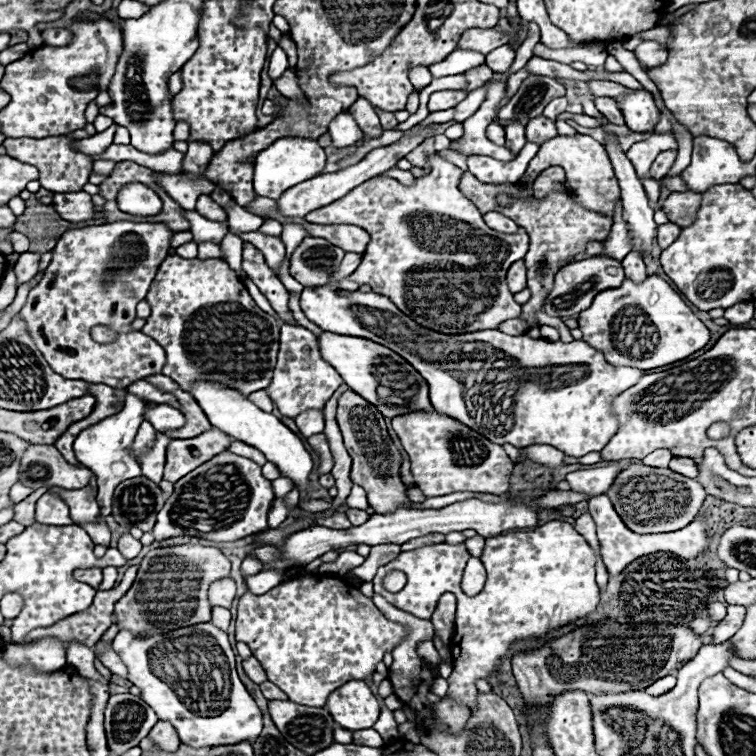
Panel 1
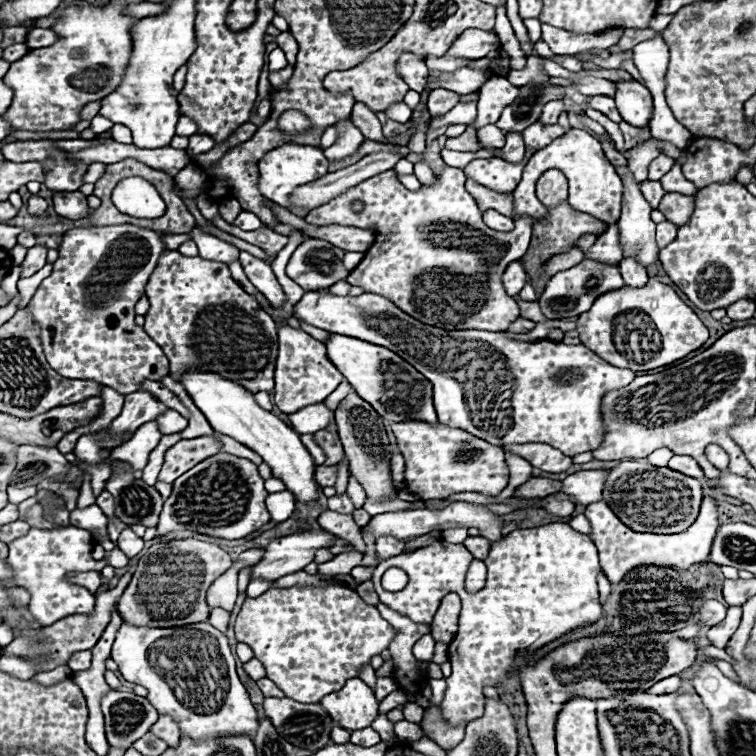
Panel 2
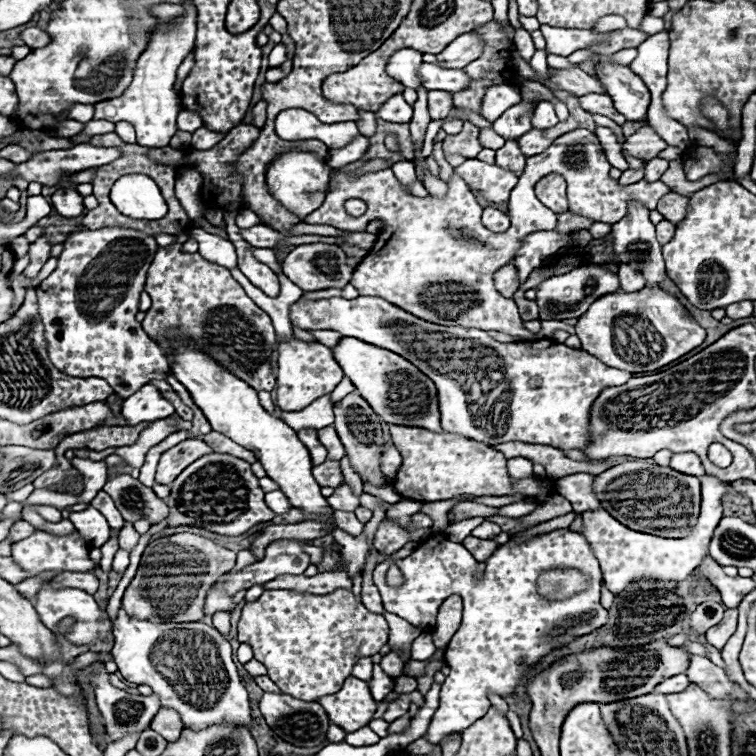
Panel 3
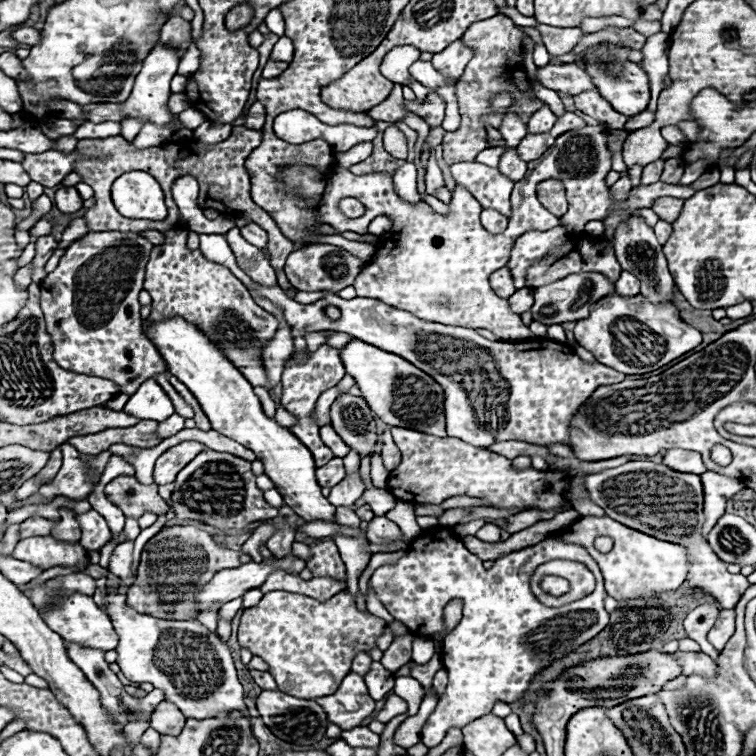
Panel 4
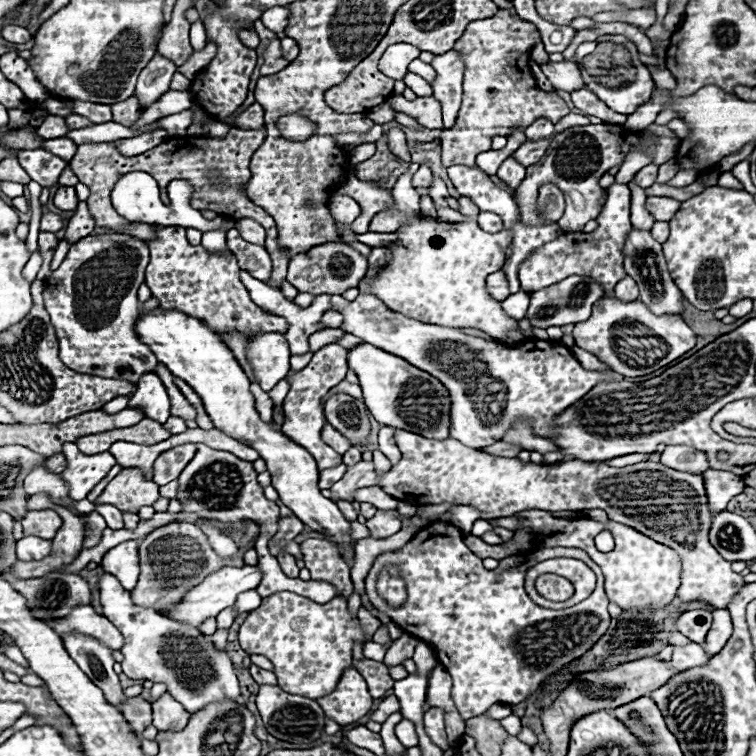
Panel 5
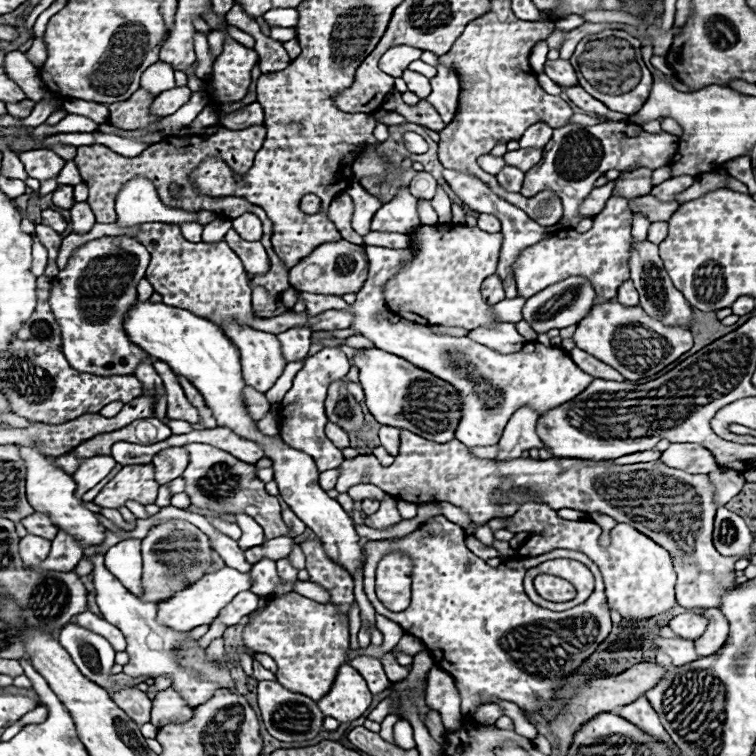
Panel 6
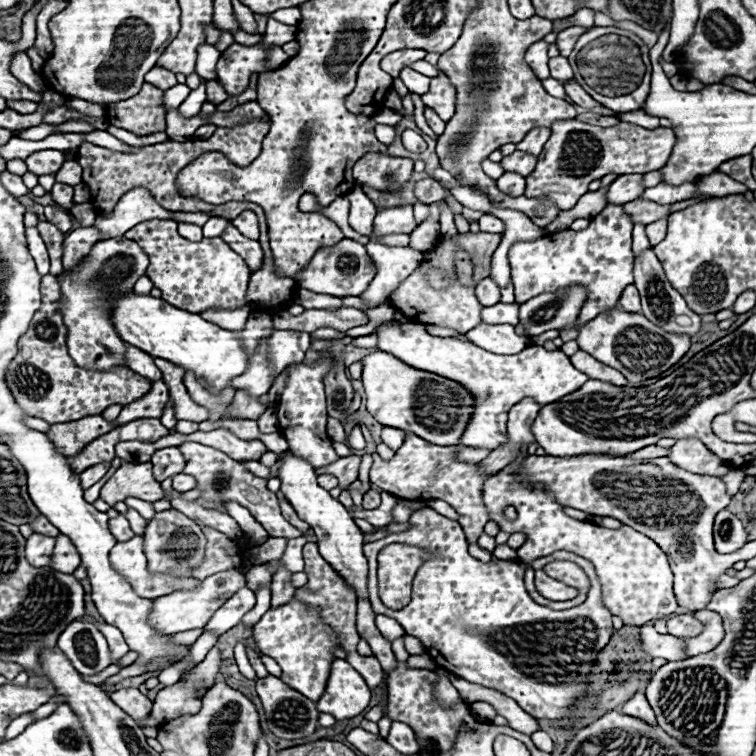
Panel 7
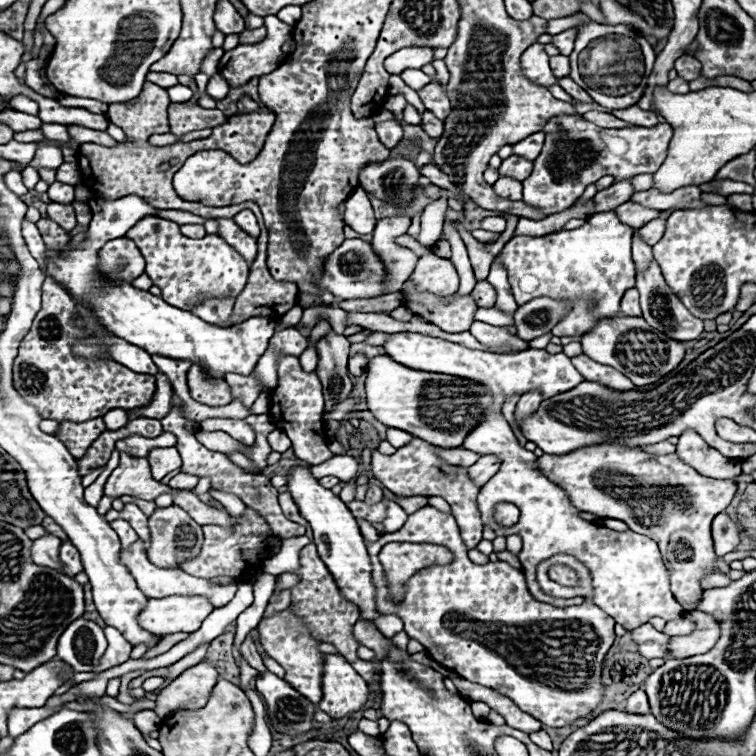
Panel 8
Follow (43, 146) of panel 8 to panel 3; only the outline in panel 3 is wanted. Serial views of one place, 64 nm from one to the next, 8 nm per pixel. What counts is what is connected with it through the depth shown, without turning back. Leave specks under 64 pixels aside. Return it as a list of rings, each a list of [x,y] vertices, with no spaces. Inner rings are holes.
[[[76,144],[70,150],[48,150],[32,156],[16,166],[14,176],[20,176],[28,182],[40,182],[42,186],[54,186],[58,176],[66,176],[66,172],[74,174],[92,166],[110,164],[120,156],[118,148],[98,148],[88,144]]]

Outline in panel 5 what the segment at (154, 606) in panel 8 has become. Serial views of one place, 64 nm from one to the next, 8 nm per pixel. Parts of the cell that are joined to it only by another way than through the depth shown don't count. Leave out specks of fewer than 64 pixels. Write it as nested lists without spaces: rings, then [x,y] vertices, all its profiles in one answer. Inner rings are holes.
[[[226,566],[220,568],[218,572],[212,572],[210,576],[206,576],[206,580],[198,586],[194,586],[178,604],[174,604],[174,608],[170,608],[170,612],[166,612],[166,618],[172,618],[176,622],[182,624],[190,624],[190,626],[200,626],[206,618],[214,618],[220,610],[224,610],[226,606],[232,606],[236,600],[236,594],[252,590],[260,584],[260,570],[258,566],[242,566],[242,568],[234,568],[234,566]]]

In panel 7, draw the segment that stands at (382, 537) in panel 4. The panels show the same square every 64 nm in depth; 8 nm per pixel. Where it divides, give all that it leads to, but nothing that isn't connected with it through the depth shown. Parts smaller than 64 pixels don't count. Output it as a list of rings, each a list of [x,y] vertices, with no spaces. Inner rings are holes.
[[[382,492],[382,504],[374,510],[366,510],[362,506],[352,506],[350,512],[354,518],[364,518],[372,526],[388,526],[392,522],[392,506],[396,504],[396,498],[390,496],[388,492]]]

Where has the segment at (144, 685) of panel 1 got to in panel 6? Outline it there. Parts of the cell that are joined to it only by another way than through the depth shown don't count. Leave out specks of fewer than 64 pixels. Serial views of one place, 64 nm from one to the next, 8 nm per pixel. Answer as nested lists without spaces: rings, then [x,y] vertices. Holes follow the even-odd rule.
[[[104,552],[94,554],[88,558],[88,562],[94,564],[94,588],[96,588],[96,604],[106,620],[120,628],[126,636],[128,648],[126,652],[130,654],[130,662],[124,666],[124,674],[138,678],[138,676],[162,676],[170,674],[172,676],[172,688],[182,694],[182,698],[190,706],[198,706],[206,702],[216,688],[230,688],[234,690],[234,682],[230,678],[230,672],[220,664],[210,664],[206,660],[204,650],[198,648],[196,640],[186,640],[186,632],[174,632],[172,628],[160,626],[156,622],[156,606],[138,600],[128,588],[122,586],[122,582],[110,574],[104,566]]]

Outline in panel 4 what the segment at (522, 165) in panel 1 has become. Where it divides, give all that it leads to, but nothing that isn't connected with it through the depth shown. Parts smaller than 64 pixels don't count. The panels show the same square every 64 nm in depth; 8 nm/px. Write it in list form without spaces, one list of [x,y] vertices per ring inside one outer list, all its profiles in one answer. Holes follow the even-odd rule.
[[[458,162],[450,166],[450,172],[456,184],[464,186],[476,200],[480,200],[482,208],[494,208],[506,214],[506,218],[512,216],[510,194],[514,182],[502,176],[498,170],[478,162]]]

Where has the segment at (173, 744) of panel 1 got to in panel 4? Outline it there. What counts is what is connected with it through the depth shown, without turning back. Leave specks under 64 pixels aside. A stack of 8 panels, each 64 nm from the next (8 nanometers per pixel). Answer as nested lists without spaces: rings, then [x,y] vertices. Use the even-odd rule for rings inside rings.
[[[162,700],[150,718],[150,724],[154,730],[170,736],[178,736],[178,732],[182,732],[184,728],[184,722],[186,718],[180,714],[180,708],[170,704],[168,700]]]

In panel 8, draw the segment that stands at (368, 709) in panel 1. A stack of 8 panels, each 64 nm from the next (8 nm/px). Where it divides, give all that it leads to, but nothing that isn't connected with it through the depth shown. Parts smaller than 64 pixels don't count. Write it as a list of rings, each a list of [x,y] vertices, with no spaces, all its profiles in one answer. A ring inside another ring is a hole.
[[[324,654],[322,700],[318,704],[330,718],[342,718],[360,710],[368,696],[368,684],[340,654]]]

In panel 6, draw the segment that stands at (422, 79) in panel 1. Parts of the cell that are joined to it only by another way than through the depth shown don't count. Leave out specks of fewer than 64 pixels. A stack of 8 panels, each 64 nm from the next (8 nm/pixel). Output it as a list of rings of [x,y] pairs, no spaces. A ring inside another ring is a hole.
[[[394,46],[380,58],[380,68],[382,68],[382,72],[386,72],[390,76],[400,78],[402,72],[408,68],[408,64],[418,60],[420,56],[422,56],[422,50],[418,50],[418,48]]]

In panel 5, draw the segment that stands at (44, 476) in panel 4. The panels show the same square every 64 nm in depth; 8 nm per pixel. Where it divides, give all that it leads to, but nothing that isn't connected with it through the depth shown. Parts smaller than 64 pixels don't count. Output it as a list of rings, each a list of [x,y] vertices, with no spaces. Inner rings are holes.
[[[54,454],[54,456],[50,456],[50,458],[46,460],[46,468],[48,468],[50,472],[60,474],[60,472],[66,468],[66,458],[64,458],[64,454]]]

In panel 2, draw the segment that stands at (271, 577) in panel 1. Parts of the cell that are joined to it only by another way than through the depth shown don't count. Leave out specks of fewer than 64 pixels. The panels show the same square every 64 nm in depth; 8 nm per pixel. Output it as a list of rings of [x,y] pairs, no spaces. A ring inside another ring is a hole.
[[[252,580],[246,588],[246,596],[260,596],[262,592],[266,592],[272,586],[270,580]]]

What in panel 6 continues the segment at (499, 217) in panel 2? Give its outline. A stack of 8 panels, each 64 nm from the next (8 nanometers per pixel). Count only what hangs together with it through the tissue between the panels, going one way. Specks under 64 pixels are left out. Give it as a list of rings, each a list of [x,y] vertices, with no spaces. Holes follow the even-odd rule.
[[[480,214],[478,228],[484,232],[500,232],[500,220],[492,214]]]

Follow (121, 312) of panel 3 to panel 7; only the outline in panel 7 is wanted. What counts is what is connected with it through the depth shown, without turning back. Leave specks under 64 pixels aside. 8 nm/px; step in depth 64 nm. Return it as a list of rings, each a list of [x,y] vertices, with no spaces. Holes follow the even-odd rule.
[[[110,238],[92,246],[80,272],[60,276],[64,296],[60,310],[68,326],[68,354],[80,368],[110,370],[112,366],[124,366],[124,342],[110,322],[110,306],[118,296],[132,290],[134,282],[146,274],[146,266],[148,256],[134,240]]]

